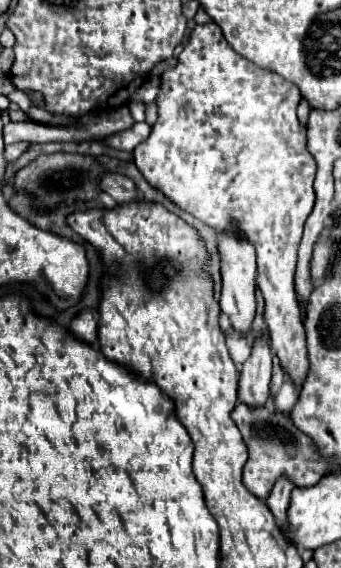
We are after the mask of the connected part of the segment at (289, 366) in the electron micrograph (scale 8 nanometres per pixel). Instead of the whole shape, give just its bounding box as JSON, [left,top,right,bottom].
[134,22,316,388]

